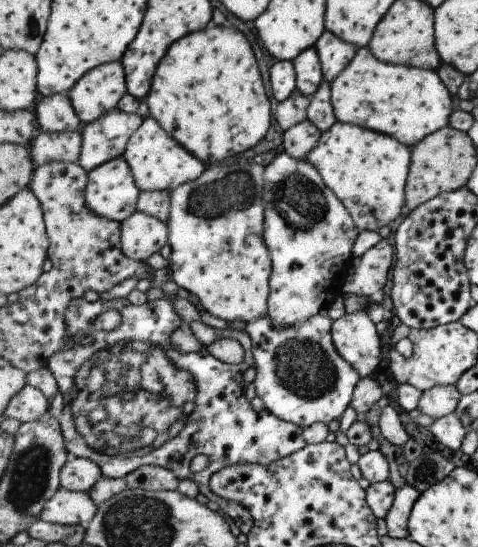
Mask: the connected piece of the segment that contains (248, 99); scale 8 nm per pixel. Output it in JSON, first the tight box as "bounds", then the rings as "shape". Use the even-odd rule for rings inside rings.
{"bounds":[145,22,273,166],"shape":[[[215,22],[199,33],[186,35],[170,48],[171,55],[163,59],[155,75],[150,97],[145,100],[150,116],[158,121],[187,151],[203,159],[203,163],[212,166],[225,161],[227,157],[239,155],[247,149],[259,145],[268,134],[273,117],[271,99],[267,95],[259,61],[255,59],[249,39],[227,27],[215,27]]]}

